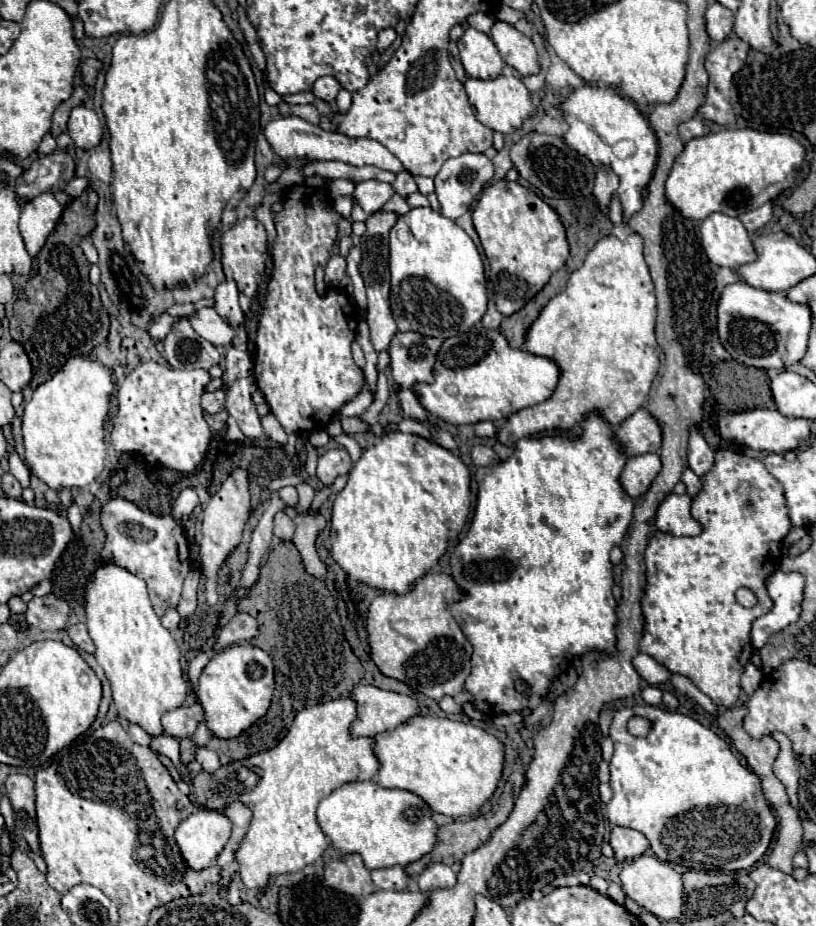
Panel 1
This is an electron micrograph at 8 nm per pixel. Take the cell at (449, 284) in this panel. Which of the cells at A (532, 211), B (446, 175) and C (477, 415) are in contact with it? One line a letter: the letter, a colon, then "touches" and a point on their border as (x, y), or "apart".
A: touches (486, 270)
B: touches (446, 216)
C: touches (460, 333)

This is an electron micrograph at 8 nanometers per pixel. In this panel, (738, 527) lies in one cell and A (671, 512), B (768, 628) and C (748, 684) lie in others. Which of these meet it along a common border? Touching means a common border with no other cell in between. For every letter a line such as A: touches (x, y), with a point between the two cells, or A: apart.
A: touches (685, 535)
B: touches (765, 613)
C: touches (740, 677)

